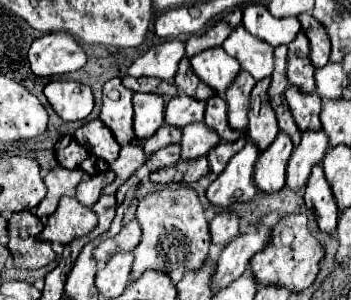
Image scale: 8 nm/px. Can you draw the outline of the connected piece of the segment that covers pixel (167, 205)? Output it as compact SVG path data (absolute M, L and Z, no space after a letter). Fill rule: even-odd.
M181 184L179 188L165 186L163 190L147 194L139 200L137 220L143 228L143 238L133 250L135 262L131 280L137 280L145 270L163 270L169 272L171 280L177 284L177 280L181 280L187 270L199 270L205 264L211 236L203 206L193 188L185 184Z

